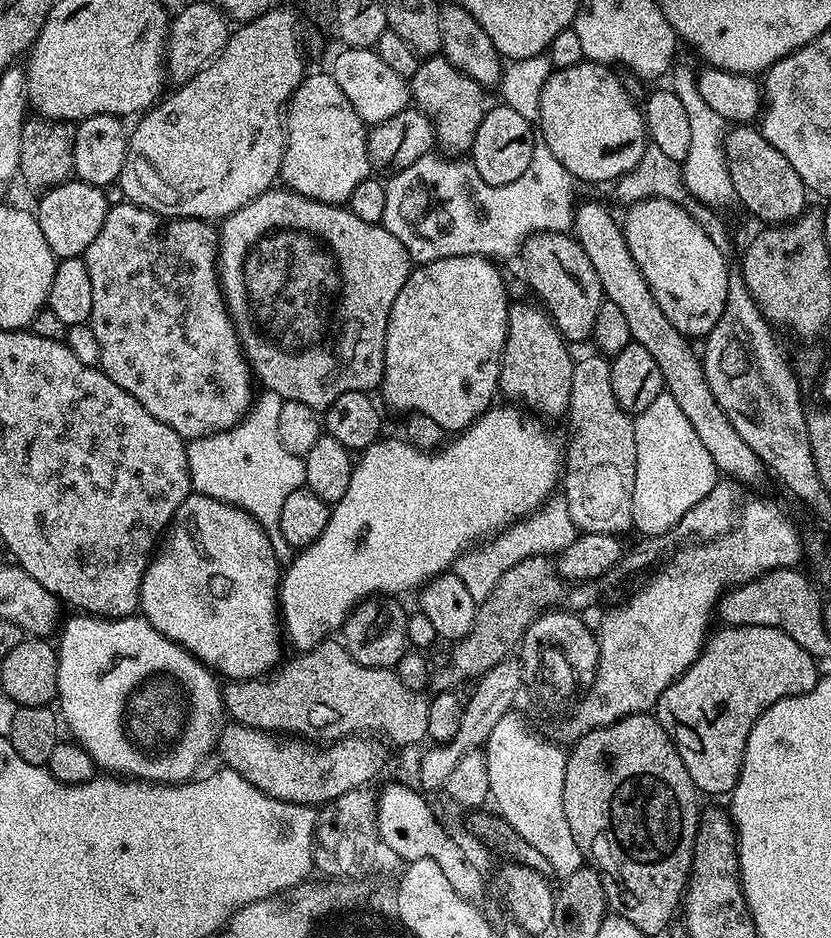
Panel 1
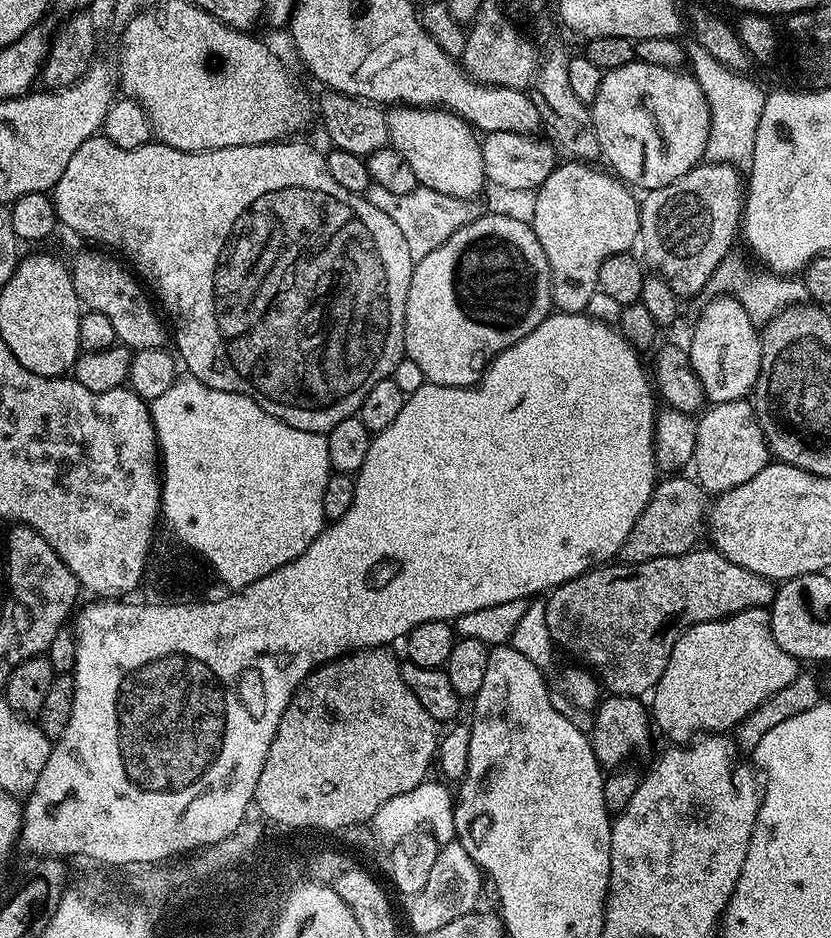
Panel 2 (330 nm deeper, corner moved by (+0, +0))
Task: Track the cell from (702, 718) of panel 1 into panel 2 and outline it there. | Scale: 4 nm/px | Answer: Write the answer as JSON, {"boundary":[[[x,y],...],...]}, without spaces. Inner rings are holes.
{"boundary":[[[747,608],[733,616],[726,616],[723,620],[711,620],[710,622],[702,622],[690,626],[678,638],[678,642],[674,642],[674,650],[670,650],[670,658],[666,662],[666,670],[662,670],[662,678],[655,681],[654,687],[650,693],[650,720],[653,725],[660,727],[660,732],[666,739],[672,740],[673,745],[684,746],[689,742],[697,739],[701,734],[724,734],[729,730],[735,729],[737,724],[742,722],[742,718],[746,718],[746,714],[750,714],[762,702],[766,702],[766,698],[770,698],[774,694],[778,694],[778,690],[782,690],[782,686],[790,686],[790,682],[794,682],[794,678],[800,675],[802,671],[801,665],[790,654],[786,654],[786,650],[782,650],[782,646],[778,646],[778,642],[774,642],[774,634],[772,633],[772,614],[768,608]]]}

